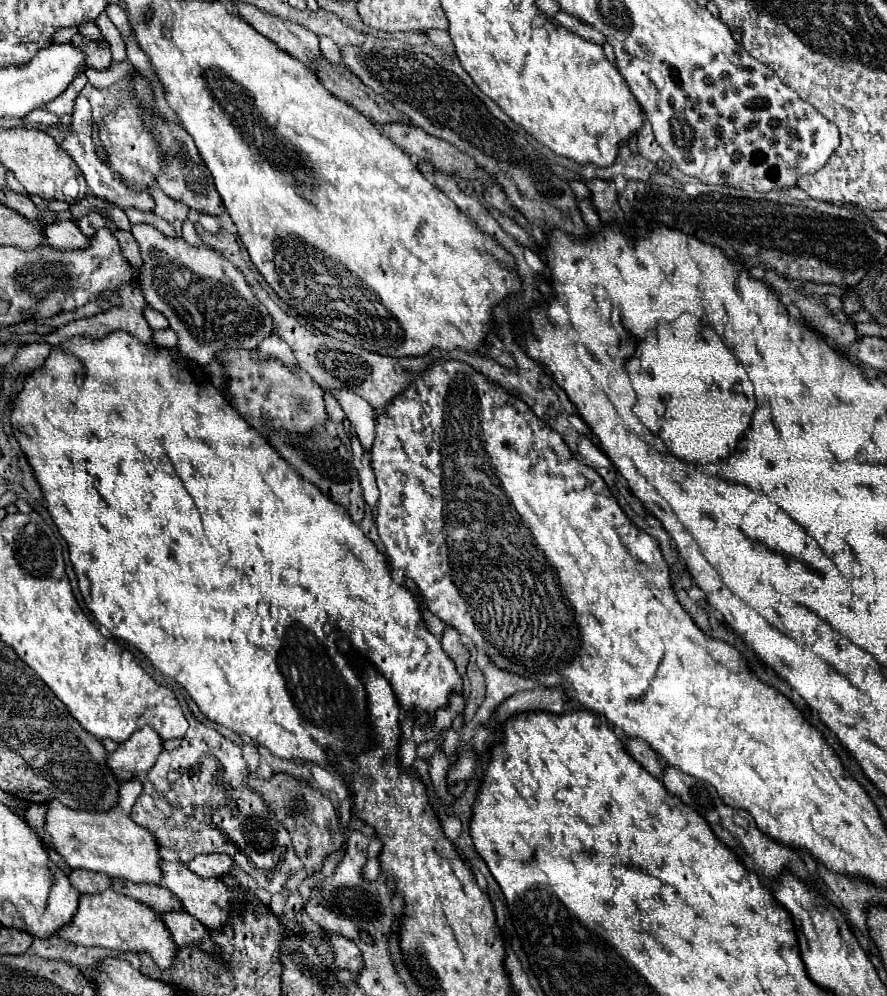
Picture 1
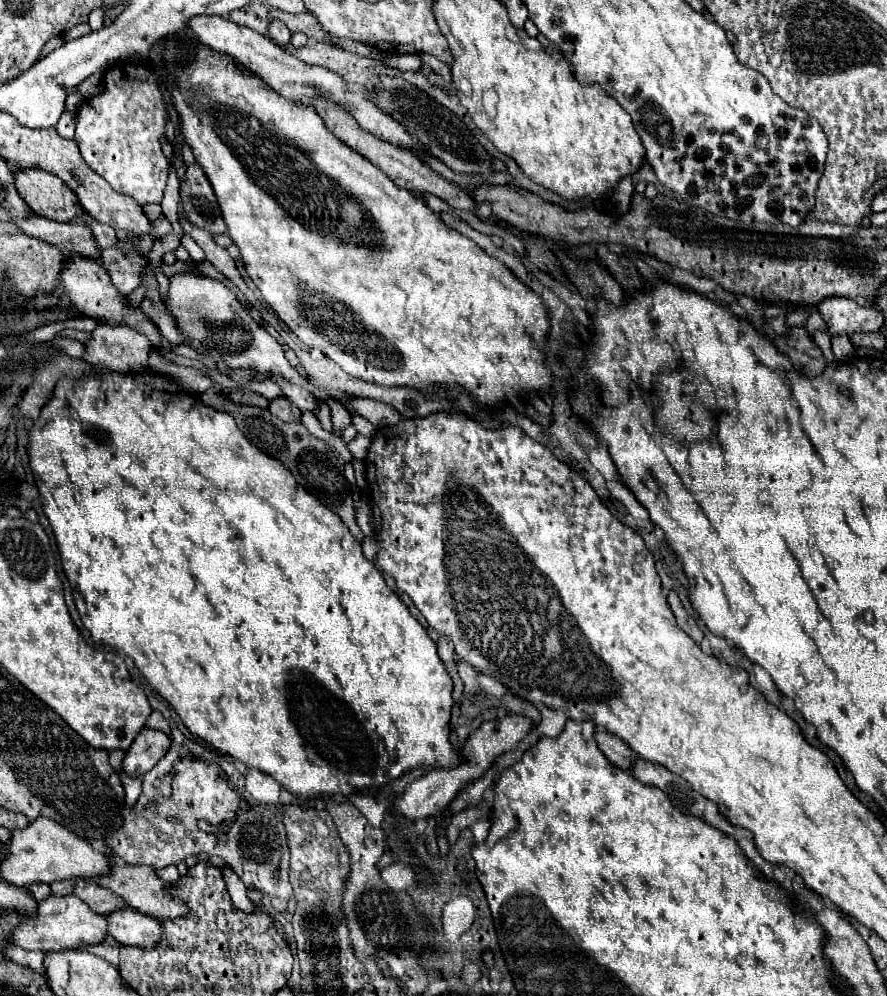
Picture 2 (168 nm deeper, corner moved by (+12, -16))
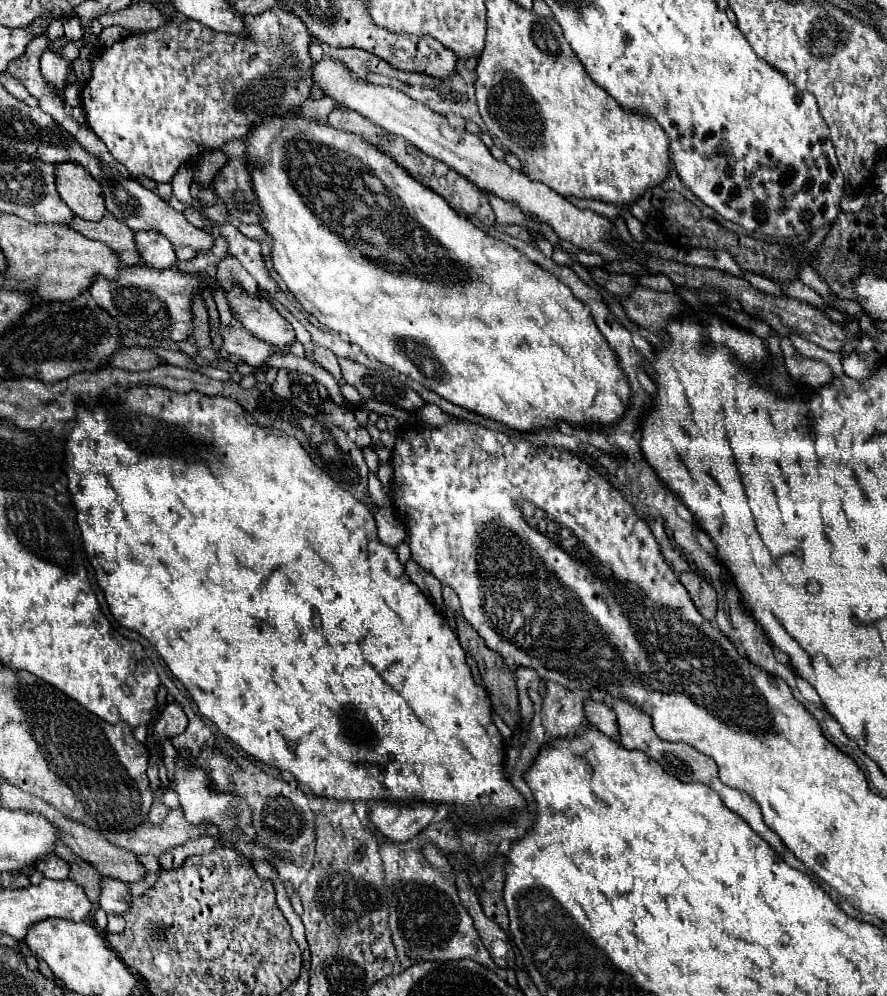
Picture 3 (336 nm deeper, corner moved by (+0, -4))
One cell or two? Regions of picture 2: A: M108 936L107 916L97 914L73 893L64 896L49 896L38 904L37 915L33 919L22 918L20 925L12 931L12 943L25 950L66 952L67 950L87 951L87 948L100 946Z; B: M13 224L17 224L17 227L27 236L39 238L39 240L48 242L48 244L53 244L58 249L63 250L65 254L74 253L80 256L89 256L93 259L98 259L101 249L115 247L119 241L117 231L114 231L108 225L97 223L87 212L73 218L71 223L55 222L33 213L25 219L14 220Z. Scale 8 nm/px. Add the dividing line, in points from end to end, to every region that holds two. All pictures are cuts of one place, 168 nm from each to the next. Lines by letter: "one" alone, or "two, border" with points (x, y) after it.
A: one
B: two, border (71, 223), (86, 225), (100, 249)

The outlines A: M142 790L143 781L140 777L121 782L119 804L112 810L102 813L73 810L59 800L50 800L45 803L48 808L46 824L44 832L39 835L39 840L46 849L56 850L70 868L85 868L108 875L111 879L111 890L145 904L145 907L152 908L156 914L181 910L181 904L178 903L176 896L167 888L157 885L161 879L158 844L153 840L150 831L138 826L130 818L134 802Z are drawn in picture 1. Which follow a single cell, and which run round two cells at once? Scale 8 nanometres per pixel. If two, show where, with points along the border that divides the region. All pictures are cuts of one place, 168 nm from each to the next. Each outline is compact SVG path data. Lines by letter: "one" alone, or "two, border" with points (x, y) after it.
A: two, border (110, 878), (122, 877), (132, 881), (156, 885)

